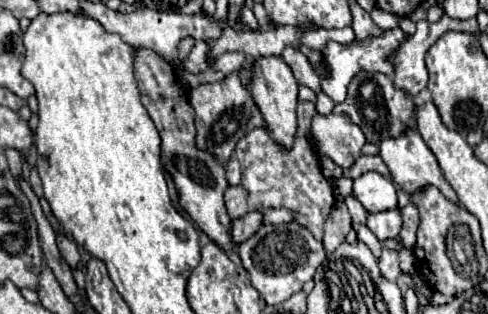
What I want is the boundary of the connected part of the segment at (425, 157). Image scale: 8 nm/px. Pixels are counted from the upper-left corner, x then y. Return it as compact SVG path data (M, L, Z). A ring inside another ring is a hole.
M406 128L400 136L392 138L392 140L382 140L380 142L380 154L384 158L384 162L388 164L390 172L392 172L392 178L404 188L408 190L410 194L414 194L418 188L426 186L426 184L434 184L446 198L450 198L452 202L458 202L456 192L450 187L448 182L444 180L442 172L440 172L440 166L436 164L434 156L432 156L432 150L424 144L422 136L414 130L414 128ZM420 172L422 172L422 178L420 178Z

